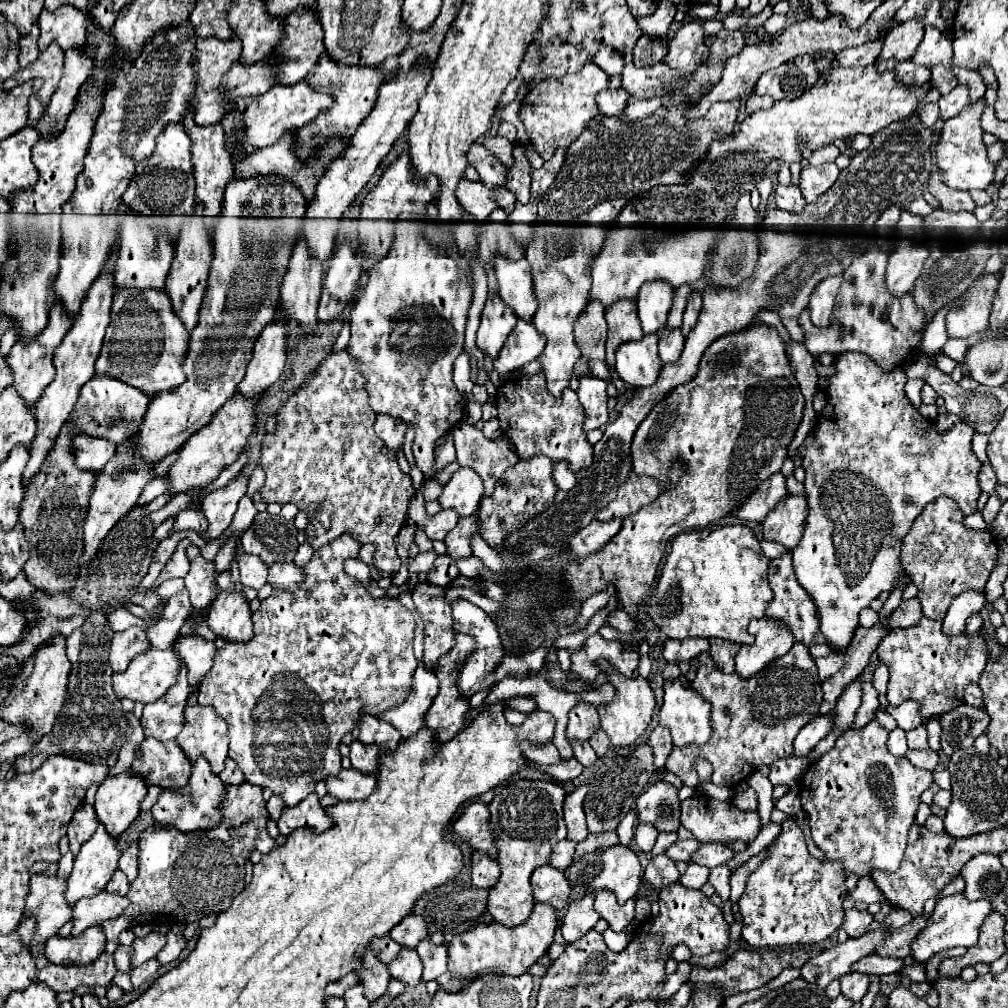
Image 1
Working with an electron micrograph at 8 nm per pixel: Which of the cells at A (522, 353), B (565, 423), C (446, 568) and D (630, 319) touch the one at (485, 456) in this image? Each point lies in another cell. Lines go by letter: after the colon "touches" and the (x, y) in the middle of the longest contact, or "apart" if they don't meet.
A: apart
B: touches (513, 445)
C: apart
D: apart

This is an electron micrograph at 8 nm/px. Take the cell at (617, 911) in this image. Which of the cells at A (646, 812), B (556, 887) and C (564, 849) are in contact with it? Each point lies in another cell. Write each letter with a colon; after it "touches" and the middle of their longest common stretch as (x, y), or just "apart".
A: apart
B: apart
C: apart

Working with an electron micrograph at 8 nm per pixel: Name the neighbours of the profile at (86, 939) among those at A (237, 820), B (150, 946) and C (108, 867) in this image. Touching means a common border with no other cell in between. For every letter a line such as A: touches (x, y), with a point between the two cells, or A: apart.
A: touches (104, 937)
B: apart
C: apart

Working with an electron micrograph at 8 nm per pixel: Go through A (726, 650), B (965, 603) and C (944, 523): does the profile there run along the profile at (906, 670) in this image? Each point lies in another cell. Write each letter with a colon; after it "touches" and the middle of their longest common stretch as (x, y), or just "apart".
A: apart
B: touches (948, 635)
C: touches (931, 618)

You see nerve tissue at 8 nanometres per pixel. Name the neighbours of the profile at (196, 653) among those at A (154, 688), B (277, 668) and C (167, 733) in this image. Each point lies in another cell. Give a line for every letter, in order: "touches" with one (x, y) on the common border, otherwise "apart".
A: touches (177, 654)
B: touches (209, 668)
C: touches (186, 675)

